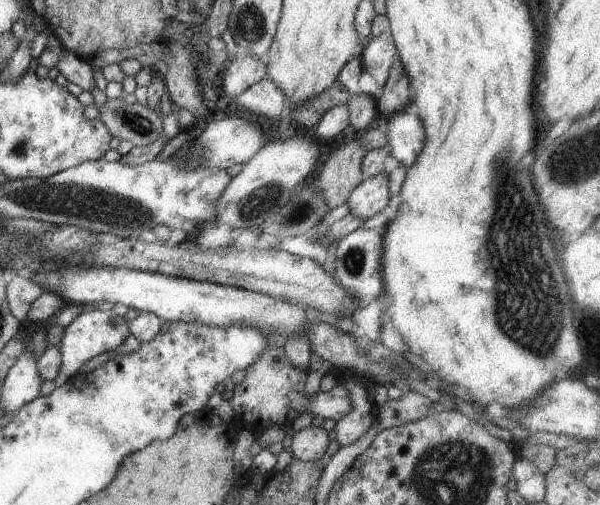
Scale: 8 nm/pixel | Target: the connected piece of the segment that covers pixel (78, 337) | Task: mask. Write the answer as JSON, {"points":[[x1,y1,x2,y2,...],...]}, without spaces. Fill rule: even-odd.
{"points":[[100,306,93,311,81,312,66,326,64,337,59,343,62,353,62,366,59,375,54,379,56,385,63,385,68,379,76,376,81,366,93,357,97,357,105,351,115,351,119,345,123,345,125,339,130,335,128,327,129,321,124,316,115,314,110,306]]}

